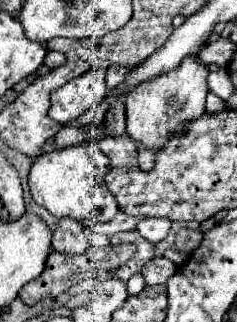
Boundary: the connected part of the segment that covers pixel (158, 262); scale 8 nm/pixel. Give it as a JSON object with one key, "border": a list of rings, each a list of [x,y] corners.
{"border":[[[154,257],[144,263],[142,277],[146,285],[158,285],[158,283],[166,283],[174,275],[174,271],[176,271],[176,265],[170,259]]]}

